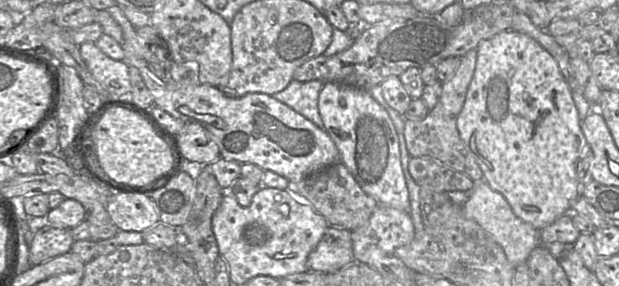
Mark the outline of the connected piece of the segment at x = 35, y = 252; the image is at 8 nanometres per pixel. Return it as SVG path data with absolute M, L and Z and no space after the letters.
M43 227L34 233L28 246L28 261L31 266L36 266L66 254L74 242L70 229Z

